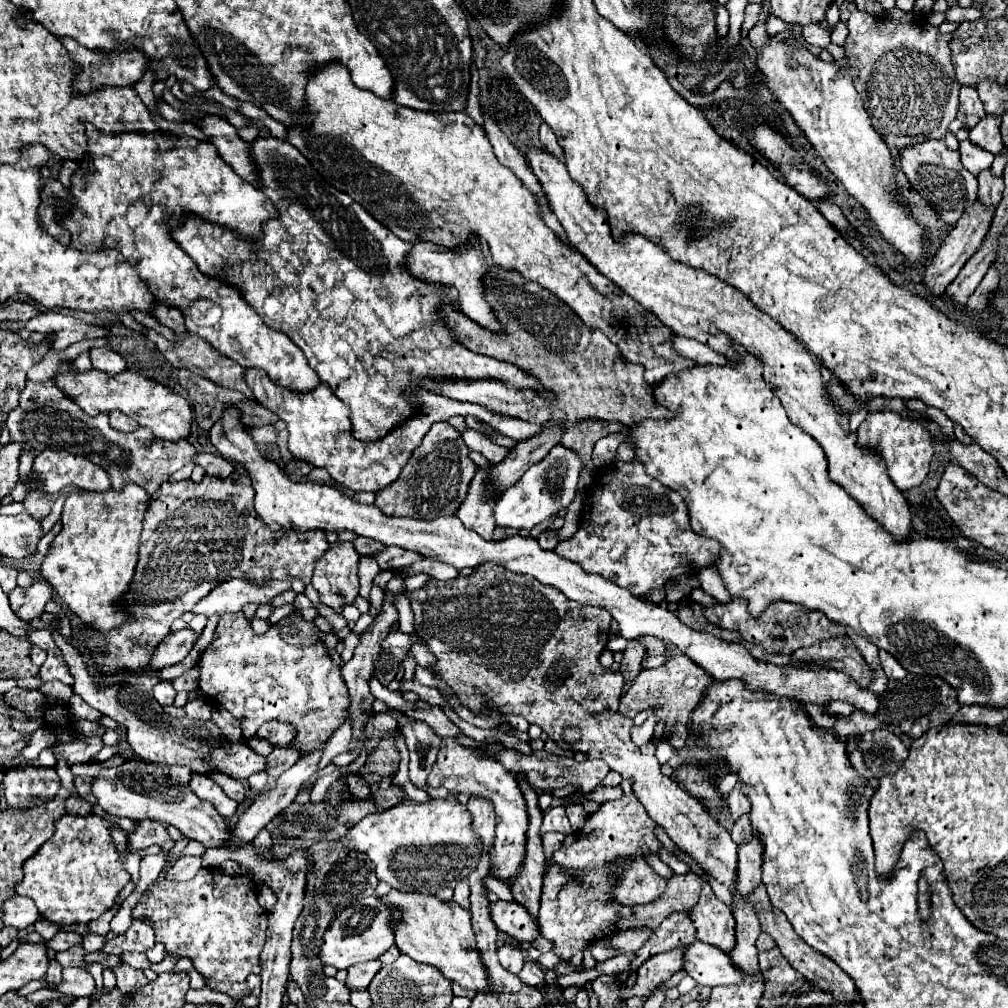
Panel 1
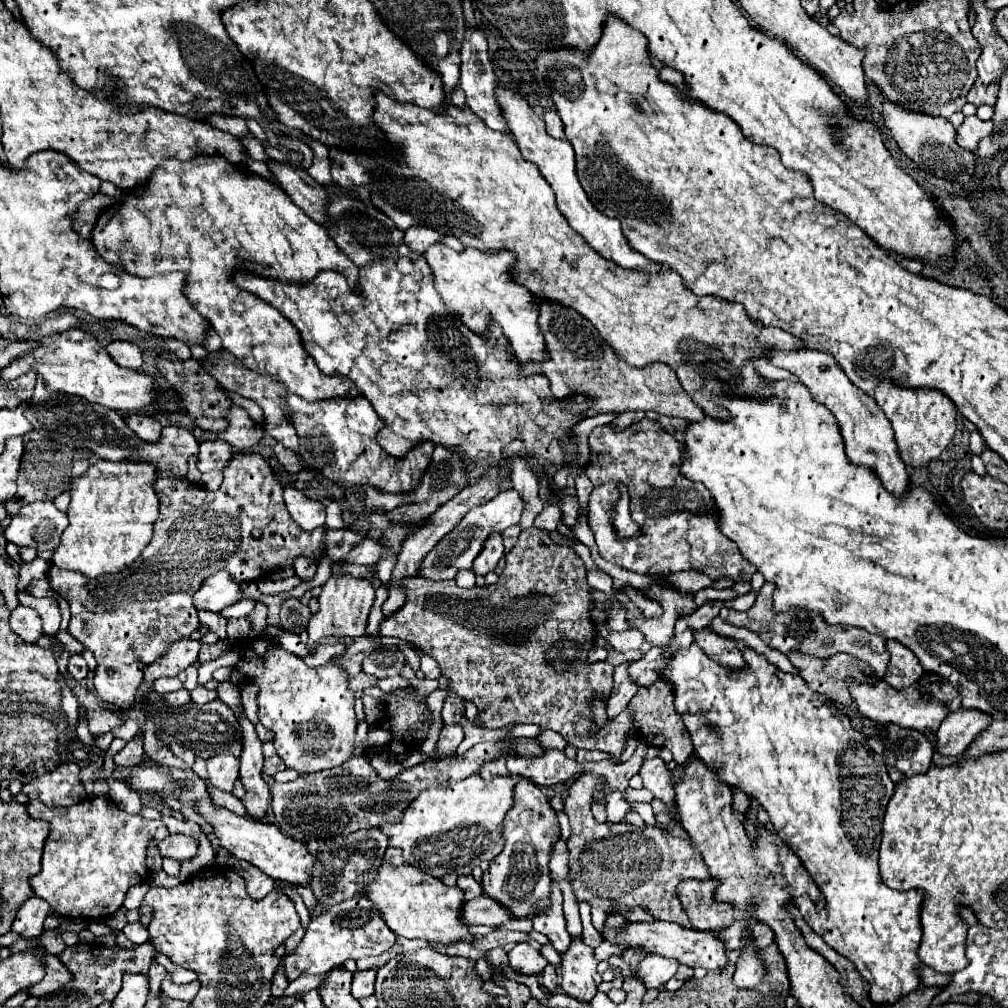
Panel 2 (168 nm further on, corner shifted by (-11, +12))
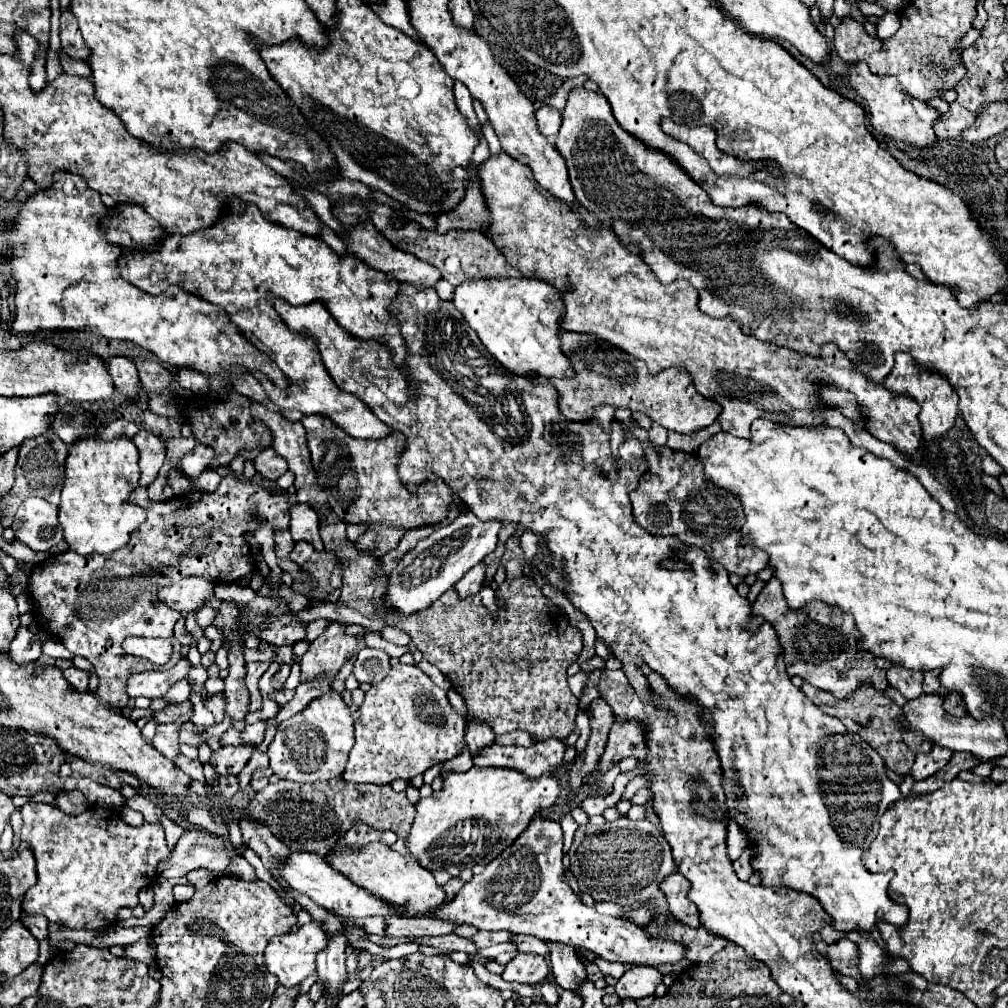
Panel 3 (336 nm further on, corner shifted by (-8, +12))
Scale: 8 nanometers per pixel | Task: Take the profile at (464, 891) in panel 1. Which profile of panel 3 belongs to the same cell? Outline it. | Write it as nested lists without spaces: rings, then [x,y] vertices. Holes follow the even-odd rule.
[[[452,877],[448,883],[444,883],[442,887],[444,887],[444,893],[446,893],[446,901],[452,901],[456,897],[456,893],[462,889],[462,885],[464,885],[464,881],[460,881],[458,877]]]

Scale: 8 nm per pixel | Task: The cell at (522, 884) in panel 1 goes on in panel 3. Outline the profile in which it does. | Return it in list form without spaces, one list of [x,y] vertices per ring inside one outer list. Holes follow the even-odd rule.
[[[548,943],[548,949],[550,949],[550,965],[556,983],[562,989],[580,995],[578,983],[582,983],[582,979],[586,977],[586,969],[582,961],[576,957],[574,949],[564,943]]]

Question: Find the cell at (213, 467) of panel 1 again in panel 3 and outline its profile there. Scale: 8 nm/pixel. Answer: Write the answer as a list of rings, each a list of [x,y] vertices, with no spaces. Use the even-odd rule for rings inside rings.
[[[196,443],[196,447],[180,459],[180,469],[182,469],[188,477],[198,479],[198,475],[206,469],[206,465],[208,465],[208,461],[210,461],[212,457],[214,457],[212,447],[202,445],[202,443]]]

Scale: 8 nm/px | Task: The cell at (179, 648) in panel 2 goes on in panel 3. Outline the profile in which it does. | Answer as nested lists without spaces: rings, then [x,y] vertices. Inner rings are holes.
[[[180,659],[172,669],[168,669],[166,673],[156,673],[156,671],[142,671],[138,675],[132,675],[126,683],[126,693],[128,697],[136,699],[136,697],[148,697],[148,699],[156,699],[156,697],[164,697],[166,691],[180,679],[186,679],[190,669],[188,659]]]

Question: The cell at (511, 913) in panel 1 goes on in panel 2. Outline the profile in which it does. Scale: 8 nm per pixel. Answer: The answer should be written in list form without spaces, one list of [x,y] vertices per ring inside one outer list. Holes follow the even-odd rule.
[[[479,895],[479,899],[463,905],[463,919],[467,925],[503,925],[515,917],[507,913],[507,907],[499,907],[489,895]]]

